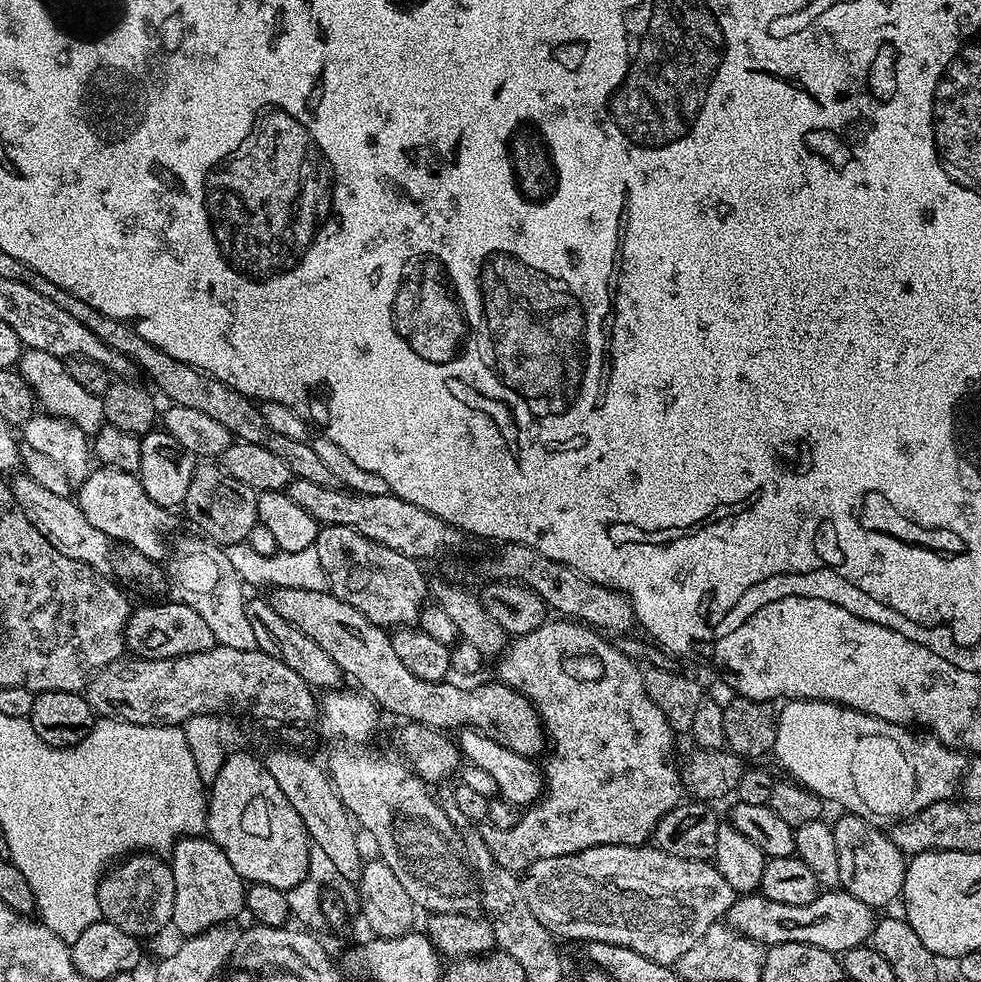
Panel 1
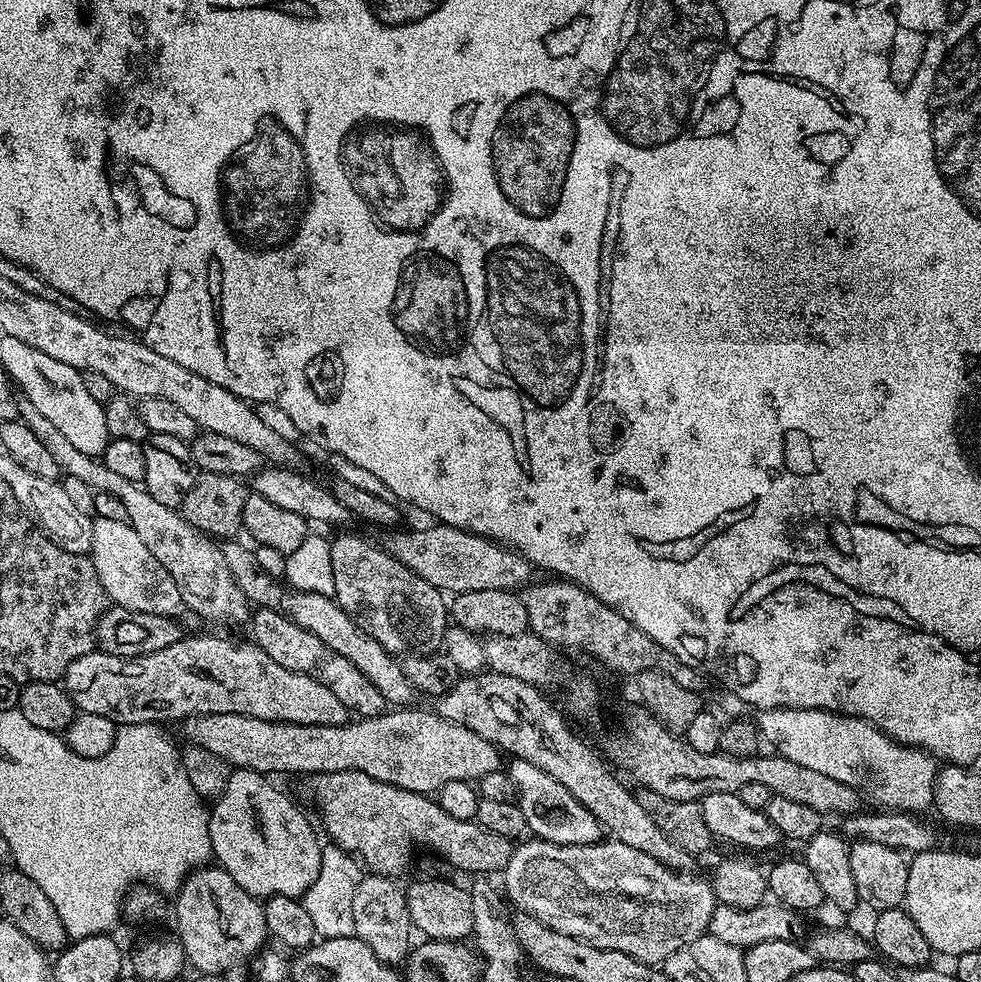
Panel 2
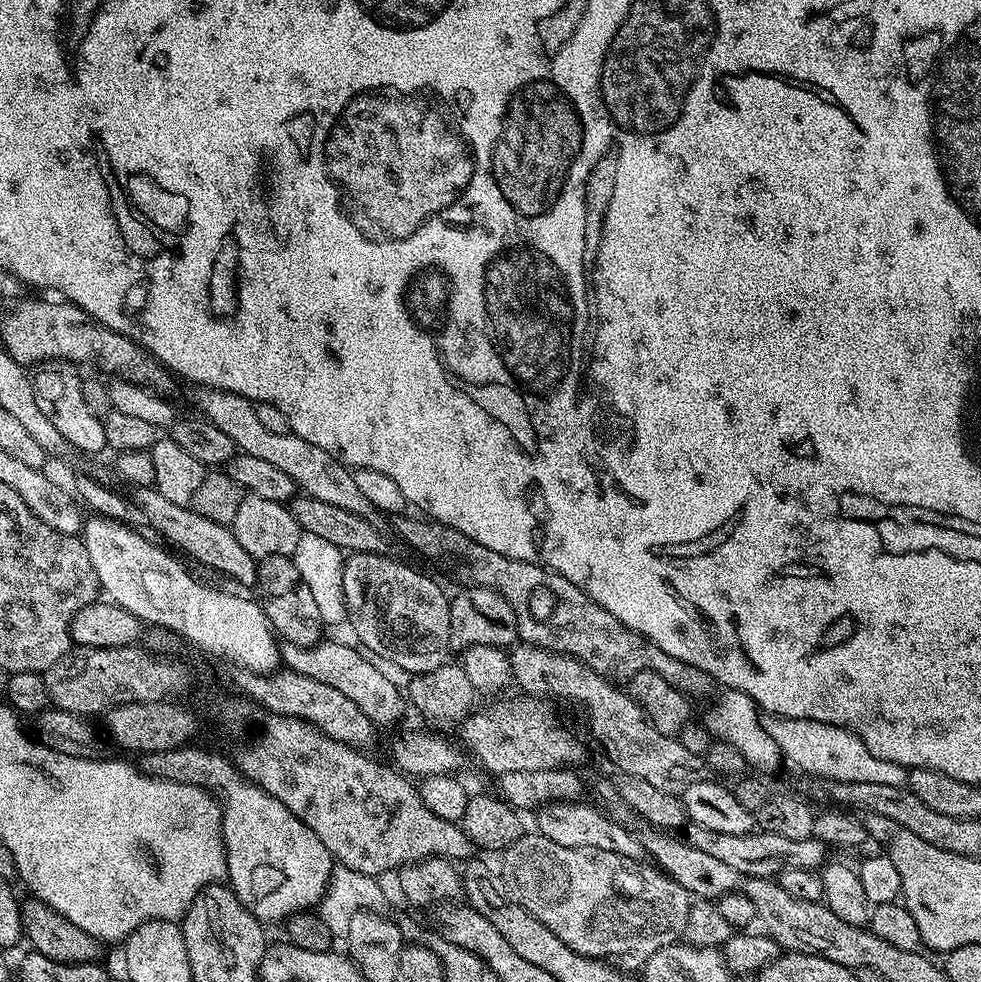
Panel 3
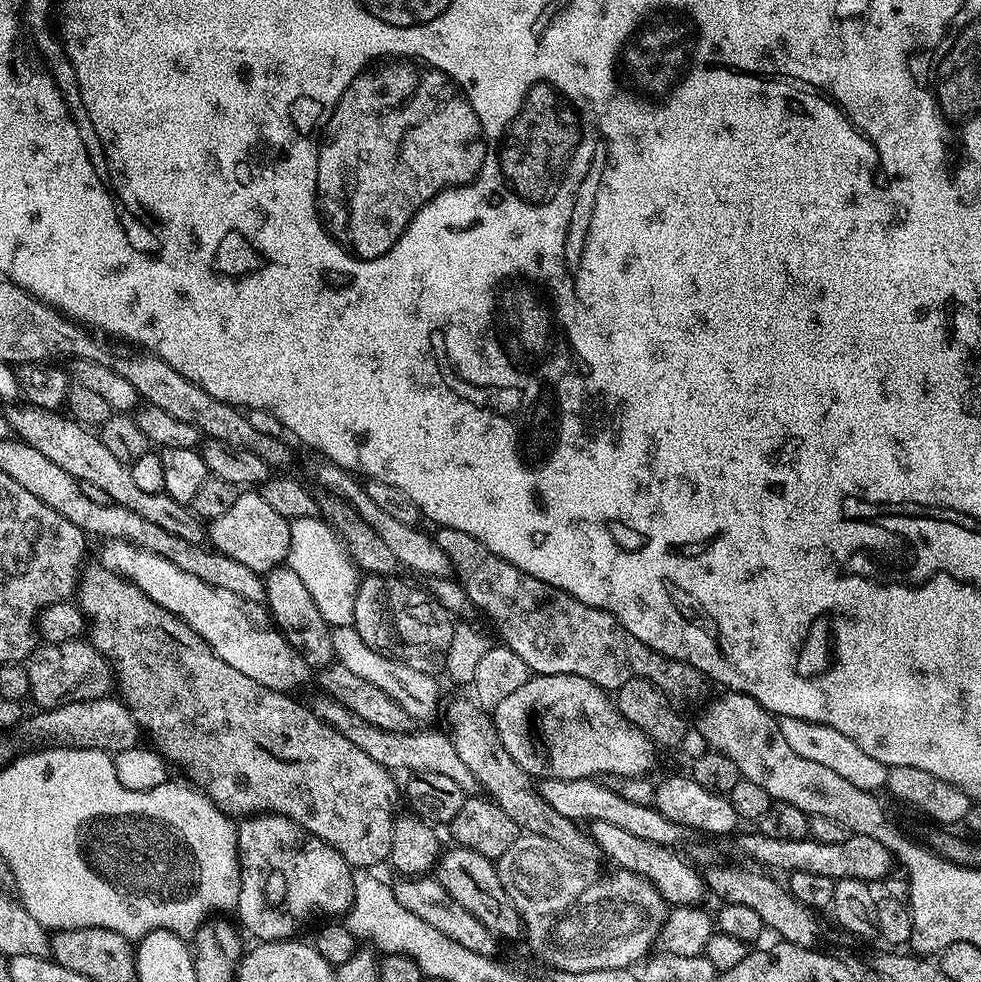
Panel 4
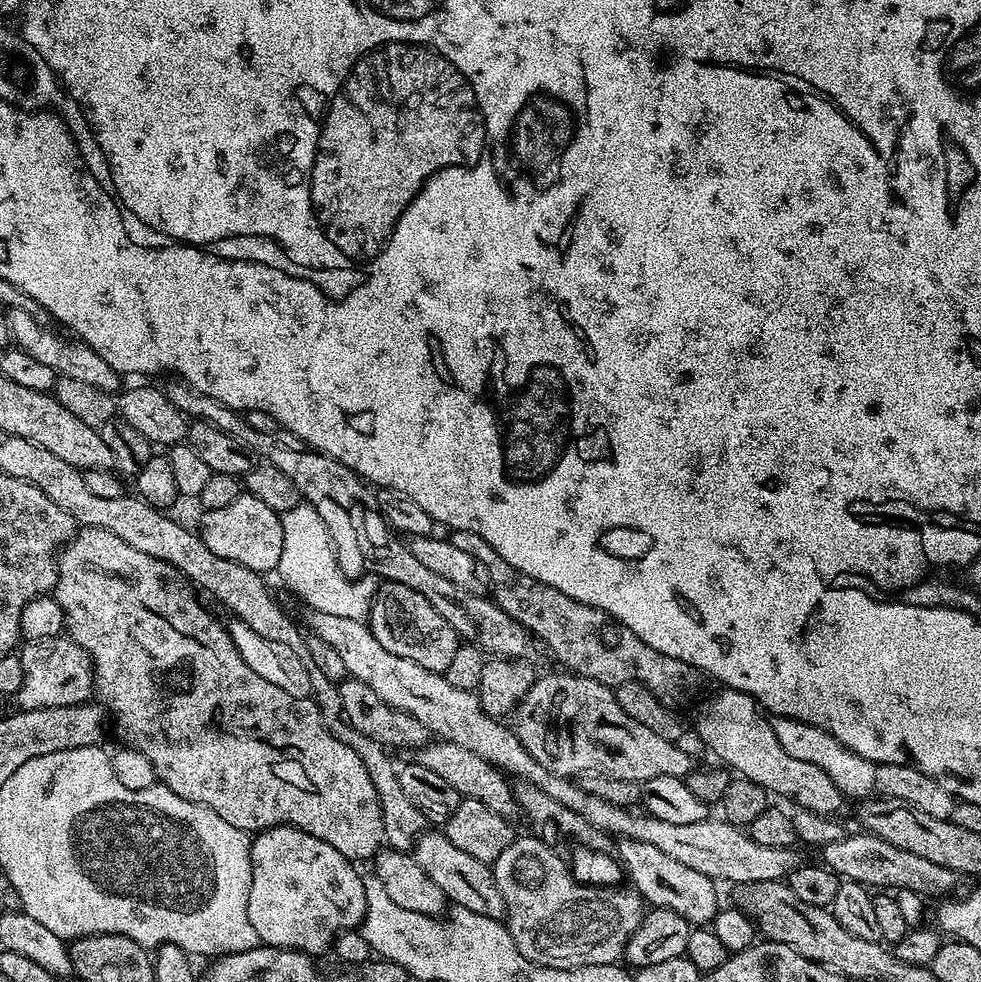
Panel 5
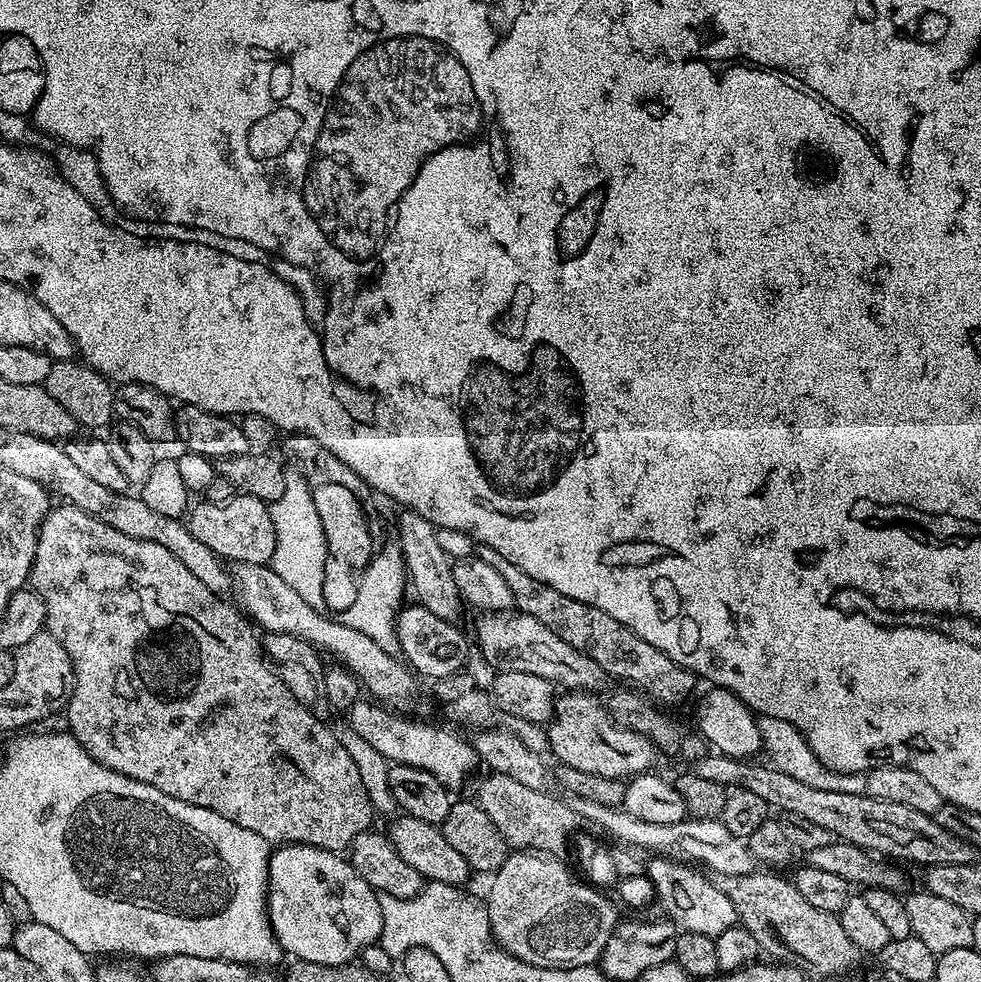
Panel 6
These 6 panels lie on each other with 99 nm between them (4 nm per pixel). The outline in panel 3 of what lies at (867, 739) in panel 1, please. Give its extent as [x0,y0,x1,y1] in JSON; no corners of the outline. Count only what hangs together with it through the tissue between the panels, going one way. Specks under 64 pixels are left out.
[764,715,906,787]

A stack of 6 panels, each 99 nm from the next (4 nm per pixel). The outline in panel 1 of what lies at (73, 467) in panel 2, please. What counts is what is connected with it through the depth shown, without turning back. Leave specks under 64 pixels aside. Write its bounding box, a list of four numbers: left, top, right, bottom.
[166,536,256,650]

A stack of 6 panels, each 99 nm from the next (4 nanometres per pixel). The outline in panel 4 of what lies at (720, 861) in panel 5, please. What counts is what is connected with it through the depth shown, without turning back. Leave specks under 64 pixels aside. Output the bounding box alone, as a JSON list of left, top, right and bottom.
[332,627,437,722]

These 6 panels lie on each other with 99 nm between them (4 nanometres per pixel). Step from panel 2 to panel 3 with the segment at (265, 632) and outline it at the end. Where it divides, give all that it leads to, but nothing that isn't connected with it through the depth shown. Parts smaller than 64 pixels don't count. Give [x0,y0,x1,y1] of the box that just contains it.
[279,639,406,726]

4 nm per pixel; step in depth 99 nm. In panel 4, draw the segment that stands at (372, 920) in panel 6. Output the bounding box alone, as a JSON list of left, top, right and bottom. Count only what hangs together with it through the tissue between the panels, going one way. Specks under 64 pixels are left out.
[235,814,353,941]

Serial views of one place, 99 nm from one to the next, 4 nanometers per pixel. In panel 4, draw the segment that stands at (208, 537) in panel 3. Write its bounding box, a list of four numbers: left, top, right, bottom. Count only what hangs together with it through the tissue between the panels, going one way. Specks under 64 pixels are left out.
[7,407,205,543]

